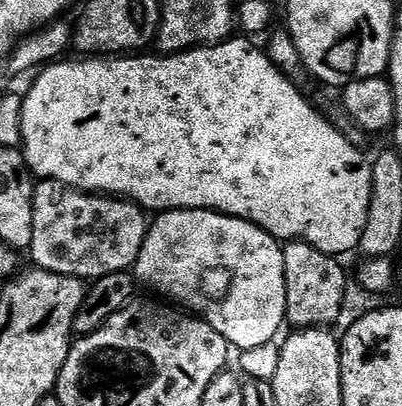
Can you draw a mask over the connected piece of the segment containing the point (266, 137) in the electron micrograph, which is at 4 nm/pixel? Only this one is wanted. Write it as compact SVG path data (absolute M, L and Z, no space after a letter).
M234 35L230 37L228 41L220 41L218 45L201 45L197 49L184 49L181 53L166 53L164 55L156 55L157 57L145 57L149 55L89 55L84 59L77 59L81 61L61 59L56 63L50 63L44 66L44 68L32 78L32 80L34 79L33 86L30 87L29 94L24 94L24 101L22 103L22 141L20 148L24 152L25 162L29 164L29 172L33 174L34 178L59 181L62 186L70 189L80 189L83 193L96 193L98 195L108 195L118 199L133 201L146 211L152 211L152 209L157 209L153 211L168 211L170 209L211 209L214 213L225 213L228 217L241 217L244 221L250 221L251 224L257 225L264 233L269 233L281 243L306 241L311 247L334 255L349 253L352 249L354 252L361 244L363 227L367 223L367 215L369 214L371 199L373 198L373 167L370 158L368 156L365 158L364 155L361 154L364 152L362 152L354 142L350 141L340 128L336 129L336 127L289 82L292 80L274 65L272 57L269 56L264 48L256 49L249 41L252 40L246 39L241 35Z

